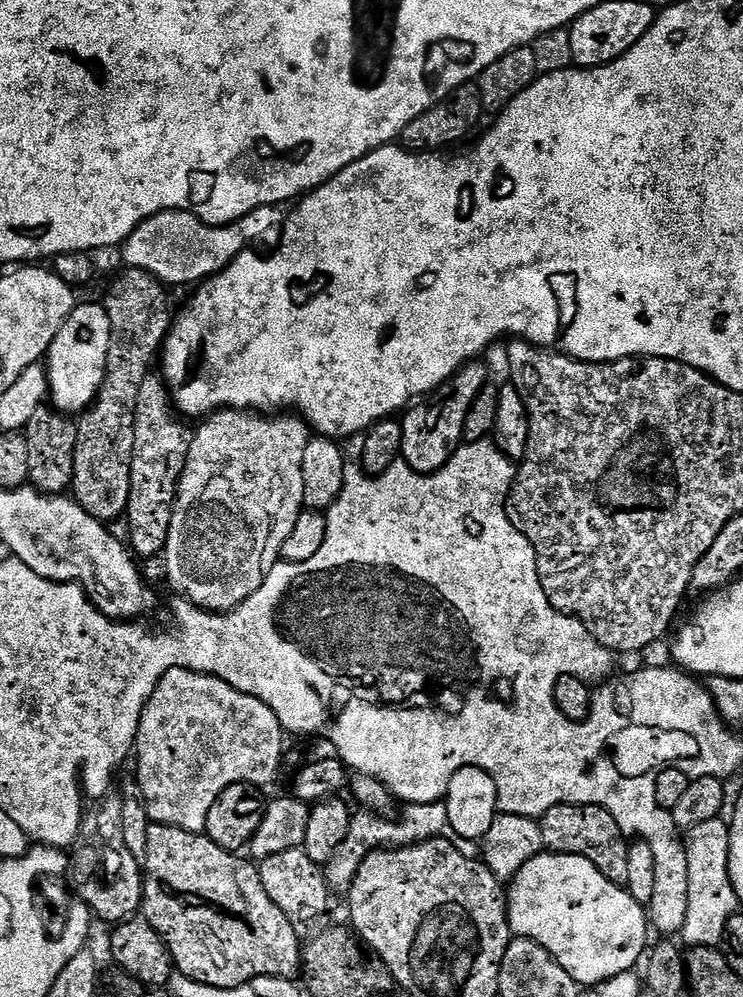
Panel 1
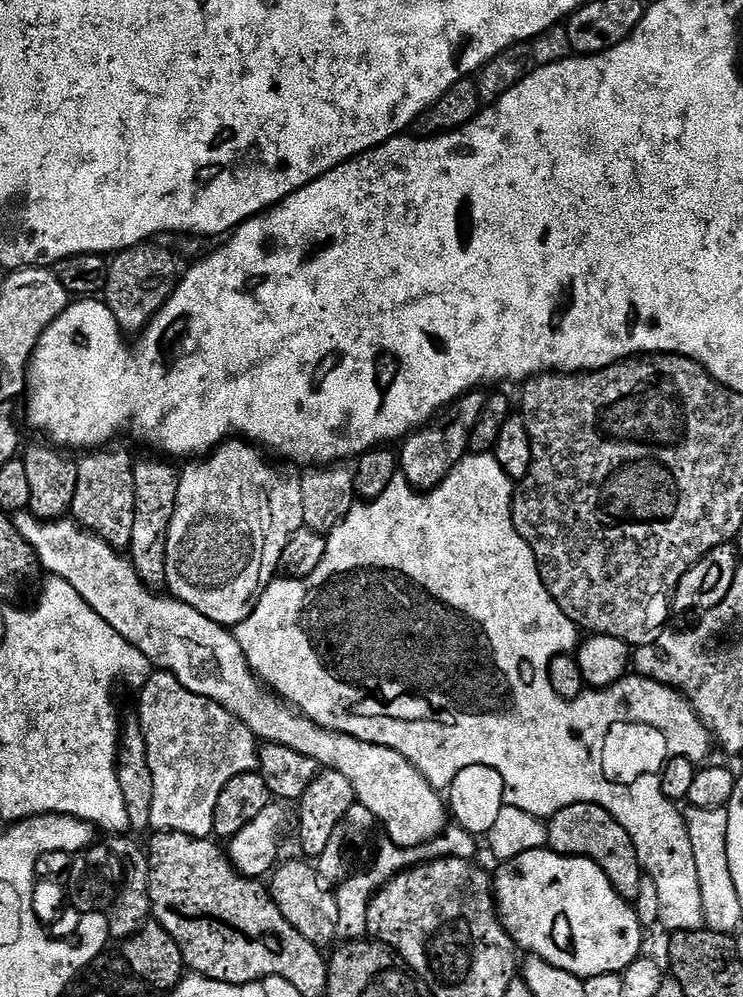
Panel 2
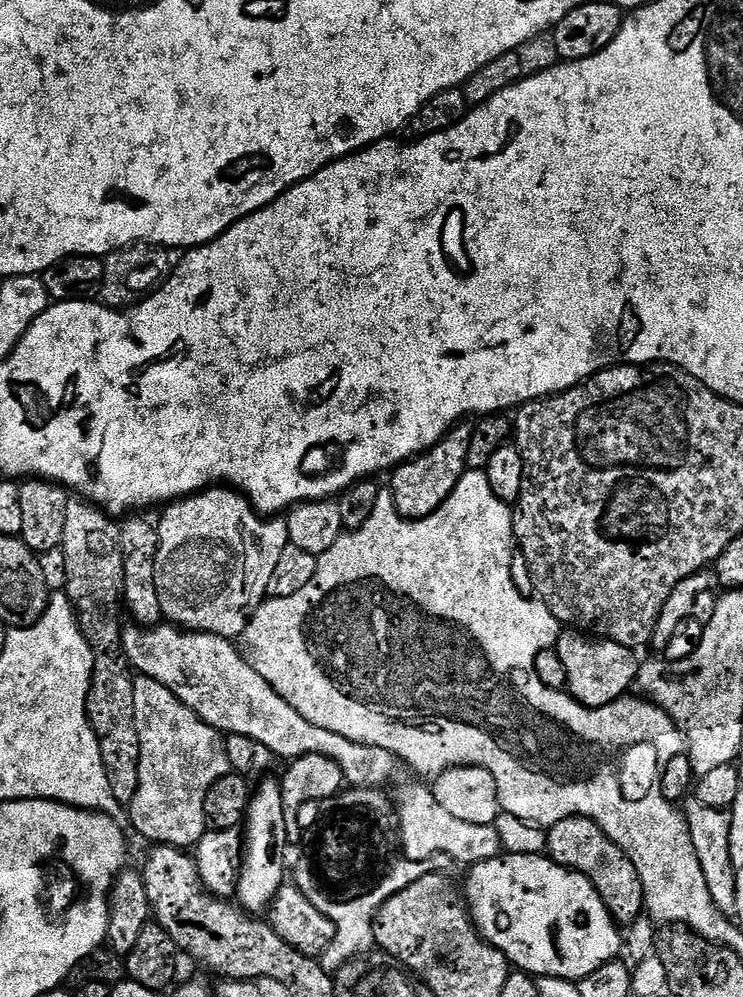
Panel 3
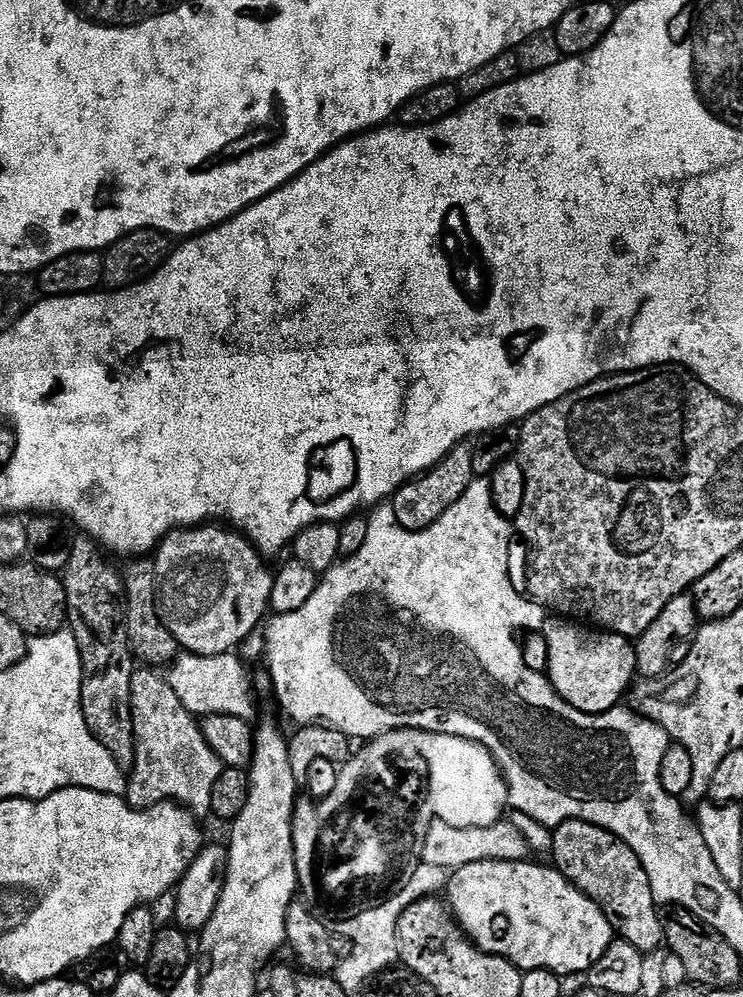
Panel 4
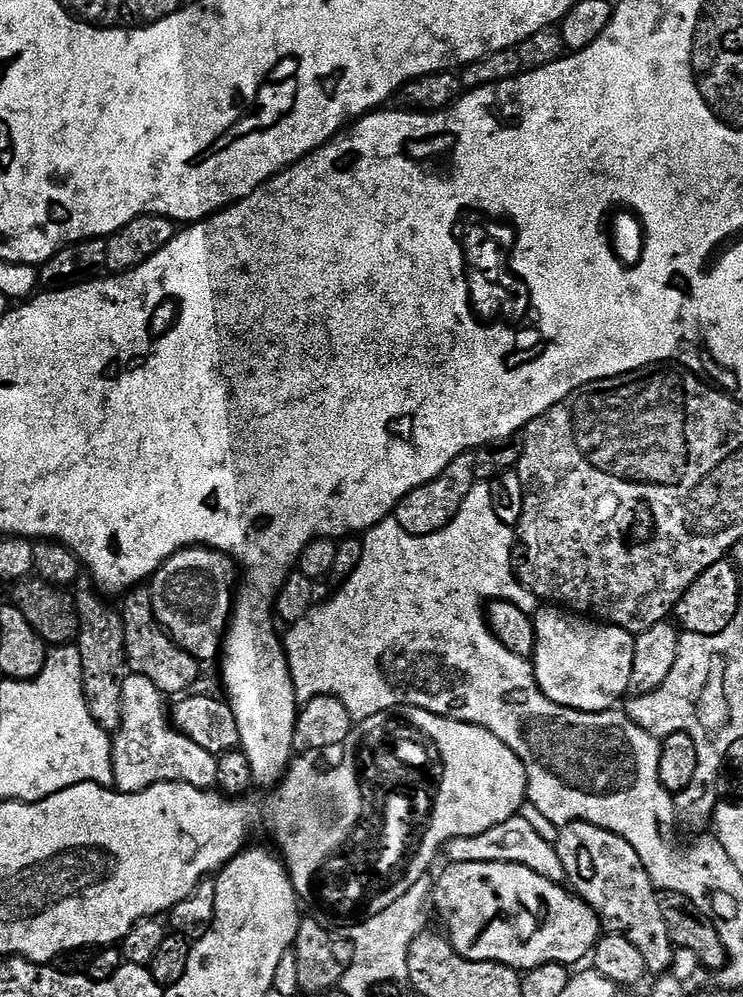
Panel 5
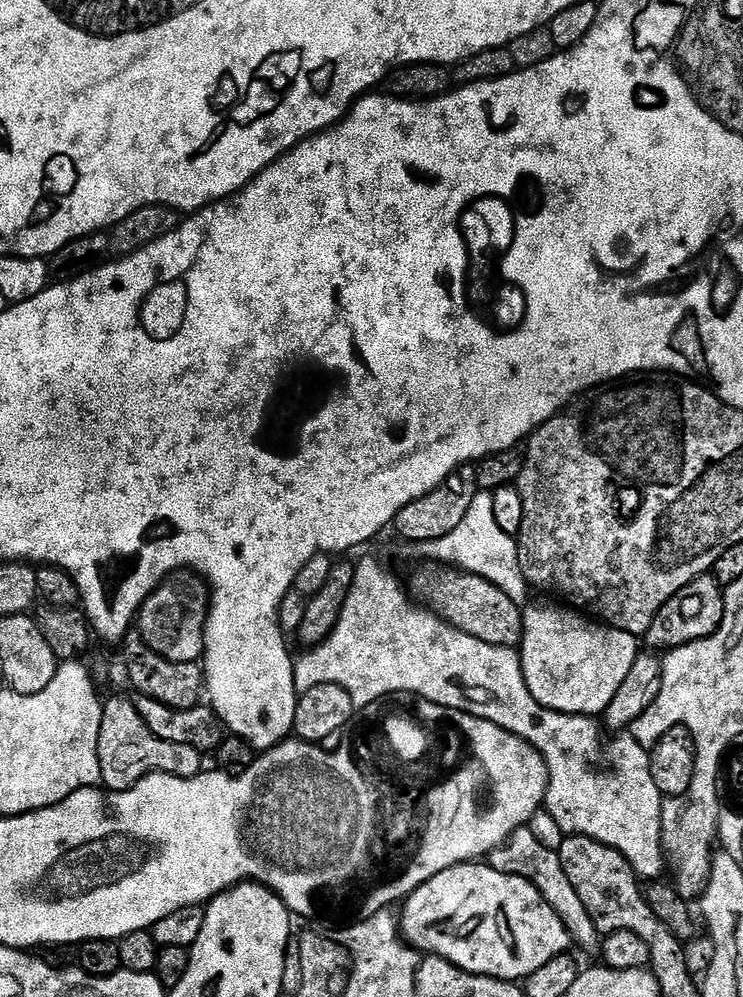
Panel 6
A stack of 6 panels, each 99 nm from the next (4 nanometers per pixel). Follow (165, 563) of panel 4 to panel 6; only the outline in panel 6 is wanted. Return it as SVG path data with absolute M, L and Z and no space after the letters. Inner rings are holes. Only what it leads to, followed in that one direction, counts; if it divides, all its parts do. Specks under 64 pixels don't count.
M187 570L174 572L148 597L148 616L139 617L138 634L150 652L157 652L170 662L197 663L204 654L204 627L208 621L209 603L210 589L204 577Z

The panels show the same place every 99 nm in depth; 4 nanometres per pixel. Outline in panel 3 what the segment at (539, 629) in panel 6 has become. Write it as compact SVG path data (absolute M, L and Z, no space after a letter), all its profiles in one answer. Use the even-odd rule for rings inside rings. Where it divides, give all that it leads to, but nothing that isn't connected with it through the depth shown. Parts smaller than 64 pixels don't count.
M561 631L560 638L556 641L556 653L560 659L560 665L564 668L564 673L568 679L566 685L567 691L570 693L572 699L577 700L577 702L583 704L586 708L606 707L608 704L612 704L616 700L621 699L621 697L627 693L624 691L626 691L632 683L634 685L637 683L637 653L631 648L625 648L623 644L615 644L612 640L604 640L603 642L596 638L587 640L587 638L583 636L585 633L583 631L580 632Z

